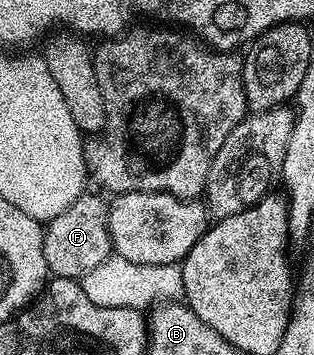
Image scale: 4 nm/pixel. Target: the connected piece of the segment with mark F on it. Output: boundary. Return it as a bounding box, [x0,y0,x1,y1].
[44,193,113,281]

